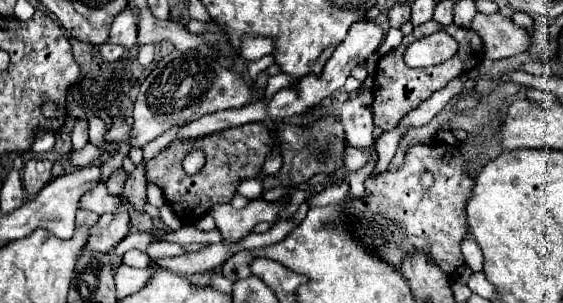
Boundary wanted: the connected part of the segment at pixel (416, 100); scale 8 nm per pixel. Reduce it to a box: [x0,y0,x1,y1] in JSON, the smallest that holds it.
[373,20,483,130]

